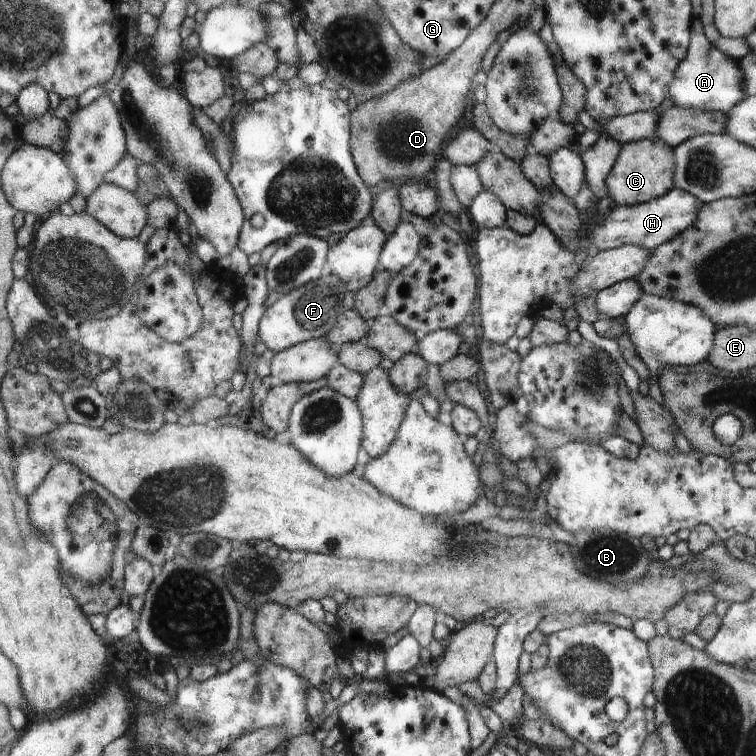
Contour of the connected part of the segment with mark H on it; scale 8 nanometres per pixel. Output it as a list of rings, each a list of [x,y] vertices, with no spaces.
[[[674,188],[663,197],[655,198],[650,202],[634,206],[617,205],[610,214],[606,214],[600,220],[600,226],[593,224],[592,244],[599,251],[630,244],[653,249],[670,241],[671,238],[678,237],[684,230],[690,228],[696,222],[698,213],[698,198],[694,198],[690,192]]]

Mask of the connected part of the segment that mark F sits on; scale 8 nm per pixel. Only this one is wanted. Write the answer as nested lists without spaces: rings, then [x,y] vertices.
[[[329,274],[281,295],[264,311],[258,326],[258,341],[261,341],[266,349],[277,353],[312,339],[325,338],[336,324],[339,315],[346,310],[343,304],[346,292],[348,290],[343,280]]]

